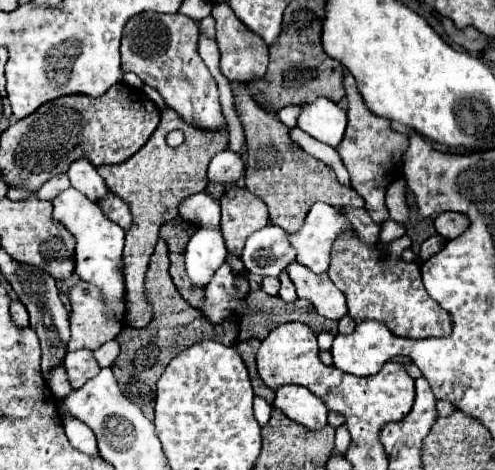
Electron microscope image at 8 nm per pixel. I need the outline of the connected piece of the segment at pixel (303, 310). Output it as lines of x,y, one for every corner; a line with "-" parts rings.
262,289
250,291
250,293
248,293
248,299
250,299
250,313
246,313
246,315
240,319
240,335
238,335
240,341
250,339
250,337
266,339
266,335
268,335
274,327
278,327
278,325
282,325
282,323
290,323
290,321
308,323
316,335
320,335
320,333
324,333
324,331
326,331
326,333
332,333
332,335
338,335
338,321
326,319
326,317
318,315
318,313
314,311
312,303
306,301
306,299
296,299
294,303
284,303
278,295
276,295
276,297
270,297
270,295
266,295

